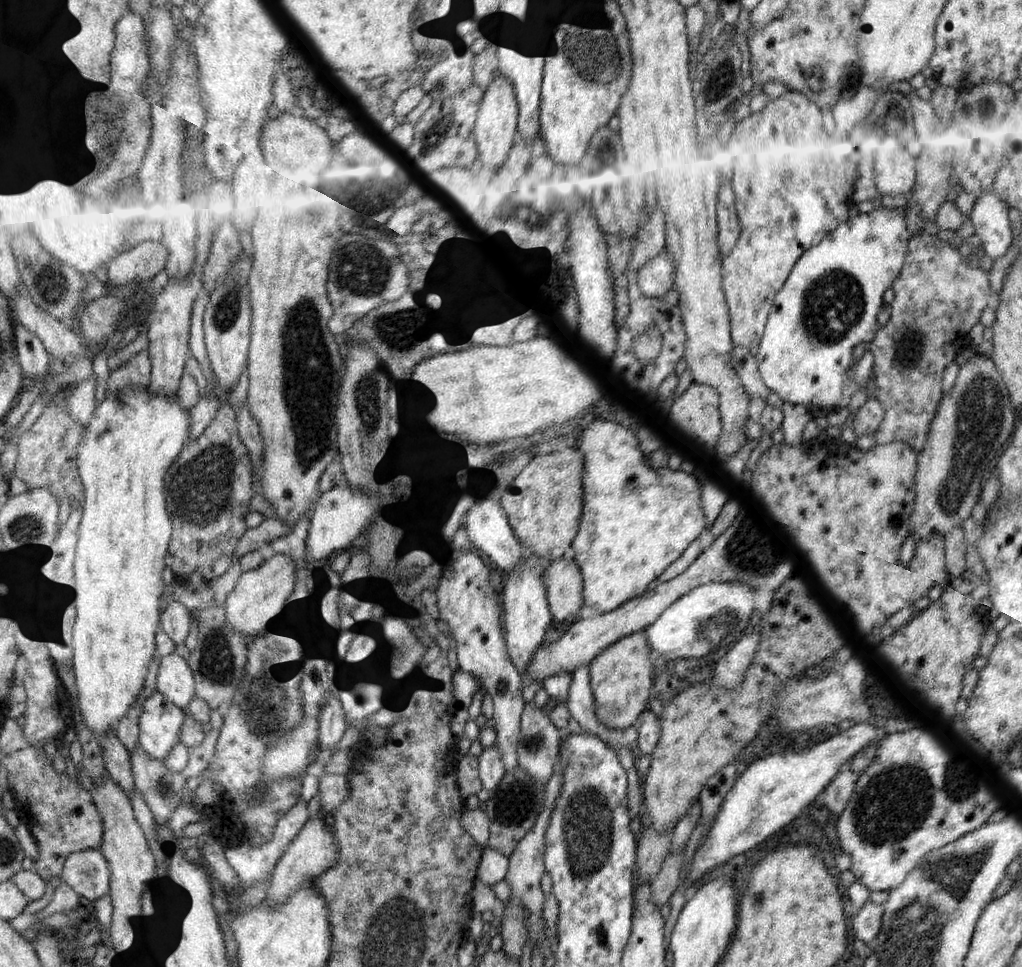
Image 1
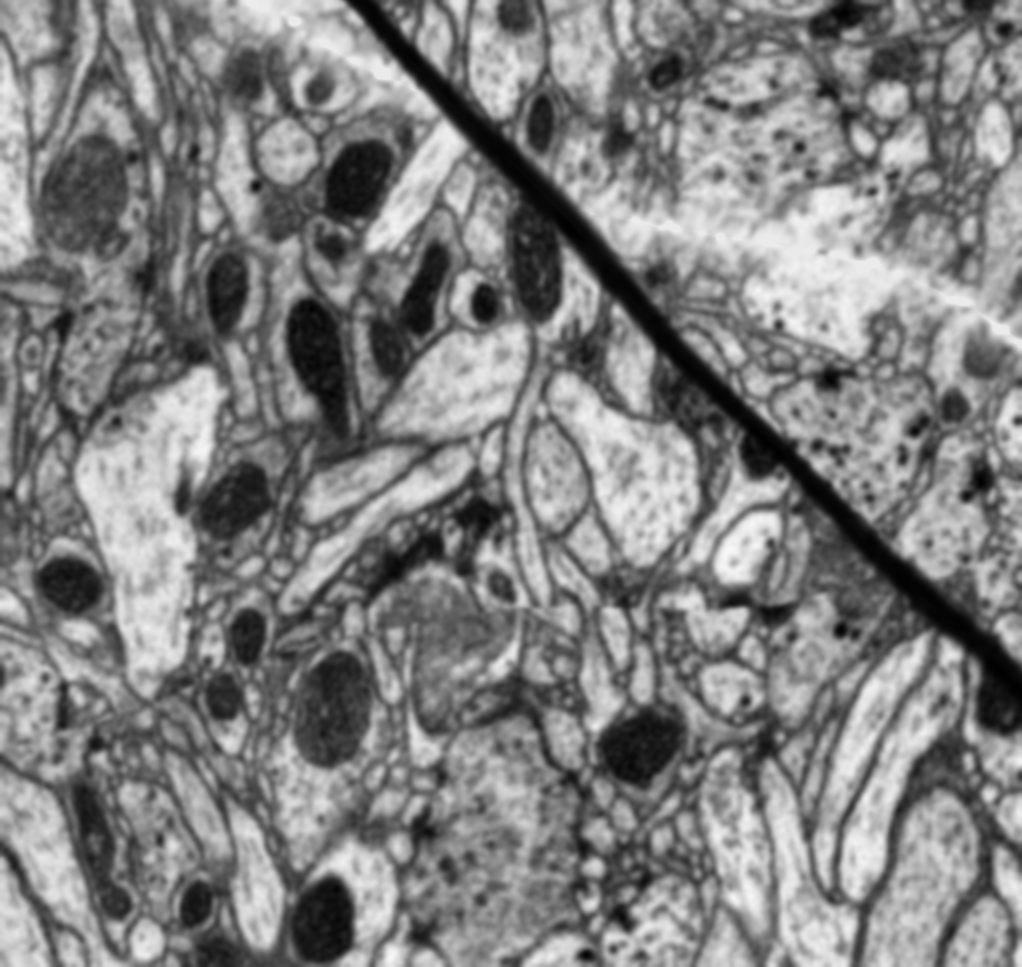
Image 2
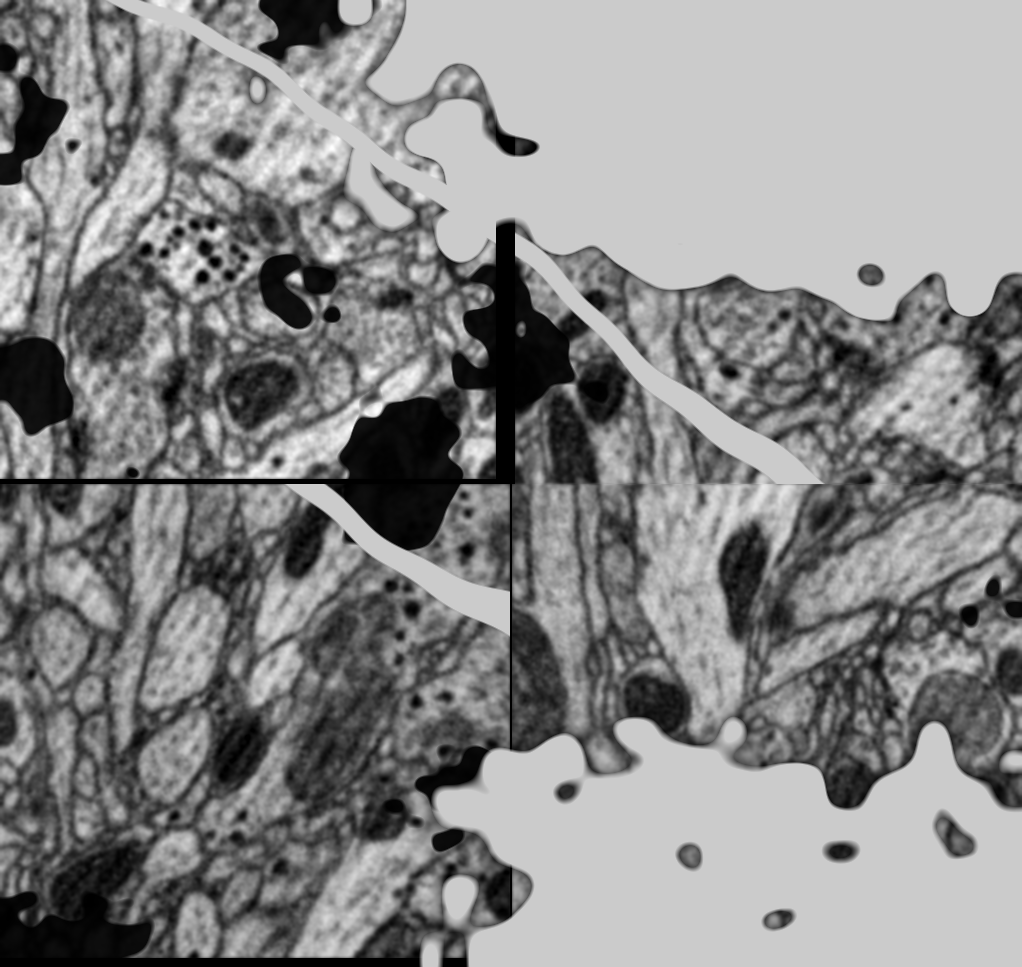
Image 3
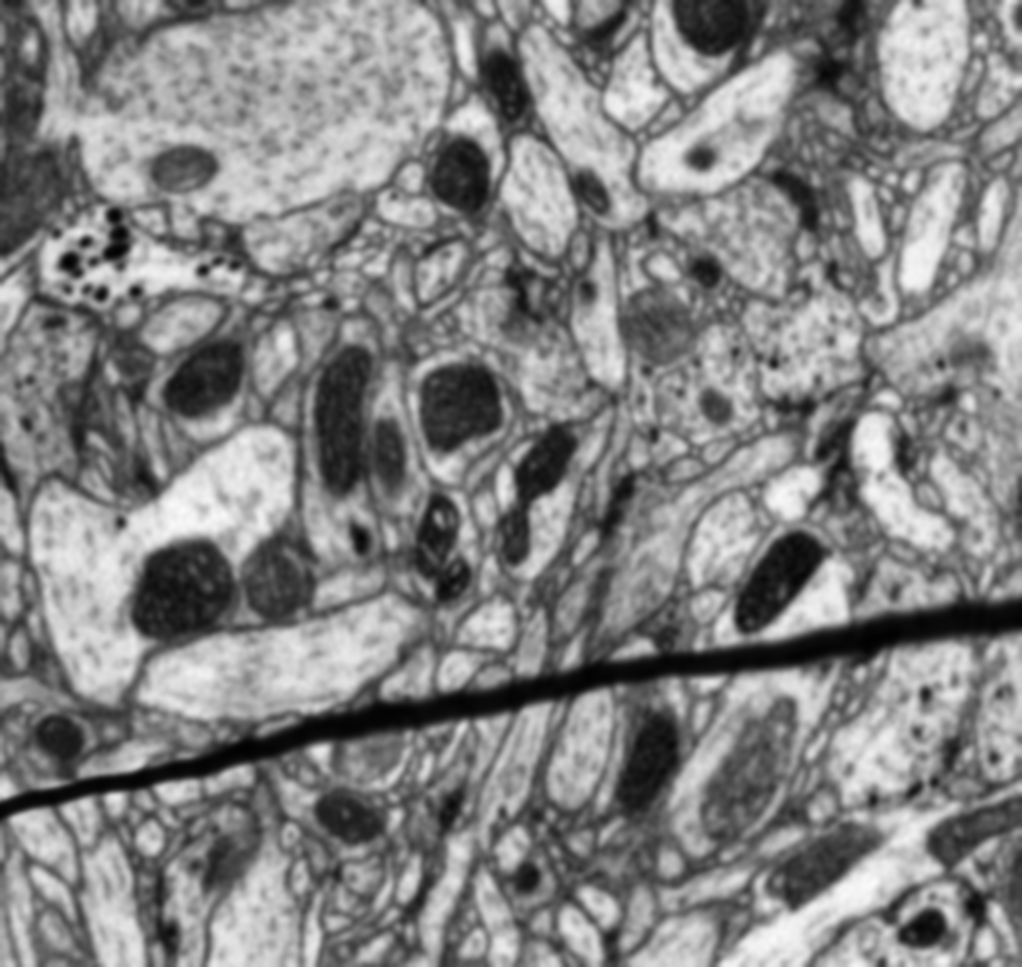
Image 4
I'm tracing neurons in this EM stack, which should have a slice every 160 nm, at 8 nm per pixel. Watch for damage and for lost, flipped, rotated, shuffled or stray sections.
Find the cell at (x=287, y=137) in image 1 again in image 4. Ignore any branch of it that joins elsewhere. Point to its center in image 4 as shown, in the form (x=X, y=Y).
(x=184, y=322)

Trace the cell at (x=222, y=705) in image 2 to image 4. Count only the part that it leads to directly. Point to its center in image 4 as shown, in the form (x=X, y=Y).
(x=117, y=798)

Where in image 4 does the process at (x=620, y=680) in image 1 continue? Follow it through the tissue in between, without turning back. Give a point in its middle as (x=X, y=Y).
(x=580, y=753)

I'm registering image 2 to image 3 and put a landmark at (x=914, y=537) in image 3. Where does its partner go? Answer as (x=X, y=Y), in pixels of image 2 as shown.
(x=400, y=401)

